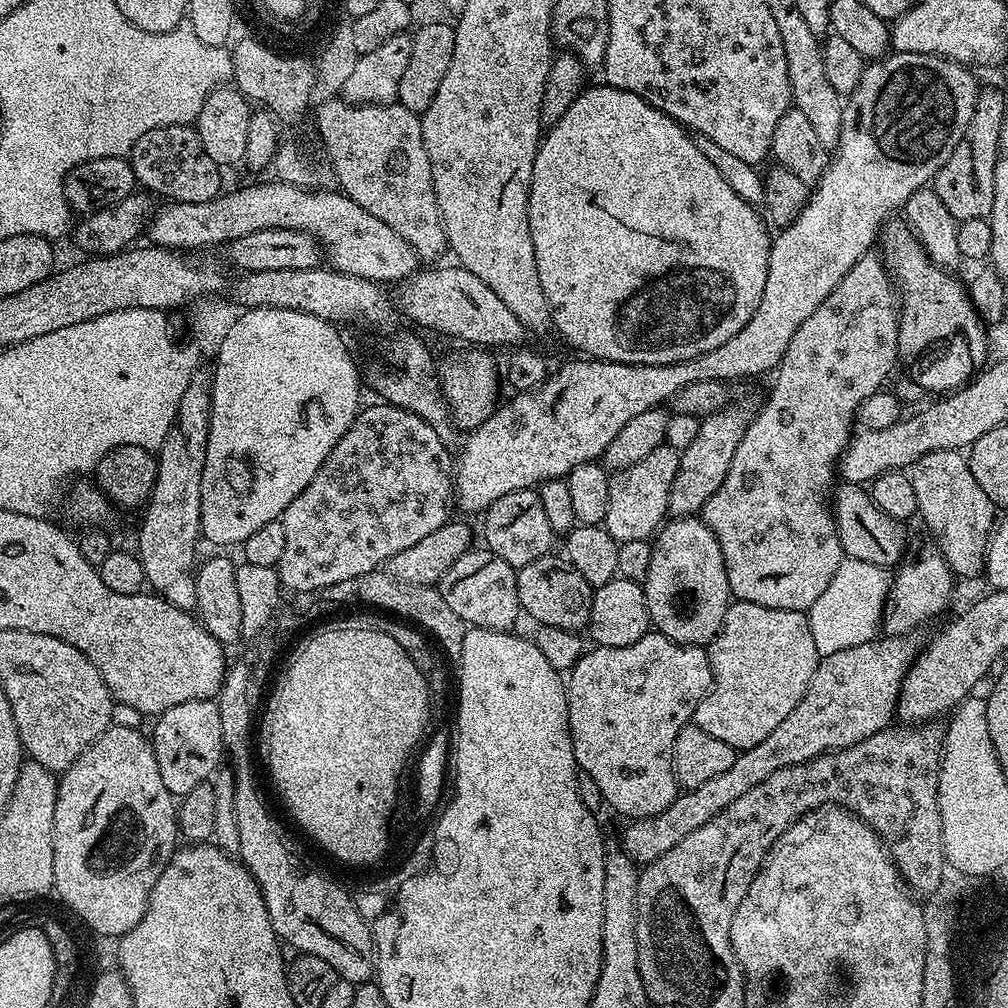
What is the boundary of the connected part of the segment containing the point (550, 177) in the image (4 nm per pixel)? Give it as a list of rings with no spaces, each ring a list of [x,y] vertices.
[[[607,86],[585,87],[574,106],[570,106],[570,110],[566,110],[566,114],[543,133],[534,158],[528,221],[538,266],[538,282],[542,282],[542,294],[546,294],[546,302],[552,311],[552,328],[560,331],[561,338],[570,347],[580,351],[577,353],[588,358],[613,360],[615,364],[682,364],[734,338],[734,334],[750,322],[762,298],[762,290],[766,290],[772,240],[765,217],[730,188],[726,178],[700,151],[684,125],[671,120],[665,112],[650,106],[633,92]]]

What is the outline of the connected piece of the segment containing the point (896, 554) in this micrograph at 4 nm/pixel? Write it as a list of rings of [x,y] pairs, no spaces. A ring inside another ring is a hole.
[[[837,483],[830,496],[830,507],[832,517],[836,519],[838,538],[842,542],[842,550],[847,559],[870,562],[885,570],[901,563],[905,555],[904,547],[908,544],[908,532],[904,529],[907,527],[901,521],[890,518],[890,514],[882,514],[867,487]]]

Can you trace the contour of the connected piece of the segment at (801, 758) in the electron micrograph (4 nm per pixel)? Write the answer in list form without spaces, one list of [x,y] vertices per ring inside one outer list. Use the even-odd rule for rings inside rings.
[[[883,635],[875,640],[861,644],[850,644],[836,652],[821,655],[816,661],[814,678],[802,694],[802,702],[782,718],[782,722],[758,746],[743,749],[737,755],[734,766],[723,774],[702,782],[702,786],[681,791],[662,814],[647,816],[641,820],[632,820],[624,832],[622,847],[629,858],[637,865],[650,864],[670,846],[678,846],[686,834],[694,834],[710,822],[730,802],[742,798],[746,790],[758,786],[774,770],[786,766],[798,766],[820,756],[823,752],[837,752],[839,748],[849,748],[870,734],[878,734],[889,727],[896,716],[896,700],[900,696],[900,687],[906,674],[912,668],[922,651],[919,635],[907,636]]]

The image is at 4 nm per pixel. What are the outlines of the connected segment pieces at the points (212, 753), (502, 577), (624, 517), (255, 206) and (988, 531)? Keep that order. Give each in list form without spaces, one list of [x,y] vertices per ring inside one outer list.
[[[215,699],[182,702],[155,717],[150,731],[152,749],[158,758],[158,774],[174,798],[190,794],[194,786],[205,783],[221,767],[225,755],[222,714]]]
[[[487,547],[478,548],[469,550],[462,558],[458,558],[458,562],[454,562],[454,566],[450,566],[450,570],[446,570],[446,574],[440,579],[438,585],[442,598],[446,598],[450,610],[454,610],[454,614],[458,614],[458,618],[462,618],[465,625],[474,628],[489,628],[499,632],[515,629],[517,627],[516,619],[521,619],[522,616],[518,586],[516,585],[517,569],[512,568],[510,562],[498,558],[498,554],[489,552]]]
[[[662,443],[658,450],[646,454],[634,466],[618,470],[610,476],[610,502],[606,505],[606,518],[602,527],[617,544],[652,540],[669,515],[670,488],[674,486],[674,474],[678,474],[680,452]]]
[[[279,178],[273,181],[273,184],[240,188],[237,192],[225,191],[210,202],[165,203],[165,208],[157,207],[151,213],[146,236],[158,248],[204,250],[200,248],[208,248],[211,244],[227,246],[234,238],[254,234],[254,230],[285,228],[309,232],[320,243],[327,263],[336,271],[373,280],[381,286],[395,286],[421,267],[420,256],[402,234],[386,226],[386,222],[378,222],[374,214],[362,210],[362,206],[345,196],[343,191],[308,192],[312,190],[298,184],[286,184]]]
[[[951,448],[950,450],[938,450],[918,458],[910,469],[912,485],[914,486],[914,498],[918,498],[916,507],[919,519],[924,519],[928,532],[932,535],[935,547],[938,549],[944,561],[952,567],[953,573],[960,576],[976,576],[985,571],[986,557],[988,555],[988,541],[992,538],[994,525],[998,520],[997,505],[978,486],[974,474],[970,474],[967,455],[963,451]]]

